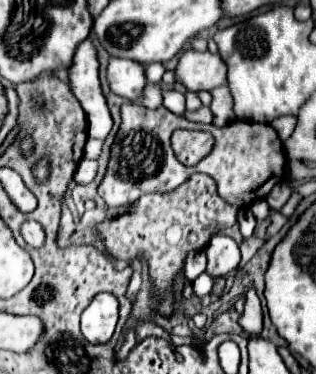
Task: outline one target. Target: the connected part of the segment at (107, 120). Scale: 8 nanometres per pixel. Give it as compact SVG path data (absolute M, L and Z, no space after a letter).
M90 37L78 45L74 63L68 69L68 73L70 73L72 93L76 95L86 113L88 135L96 139L106 139L108 133L112 131L114 121L106 105L106 97L102 93L100 63L94 41Z

